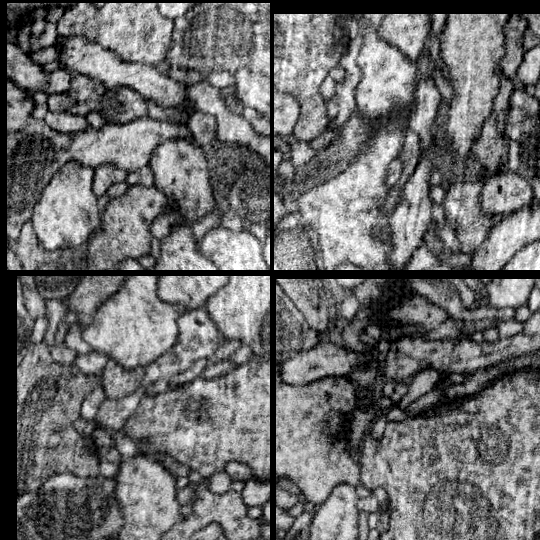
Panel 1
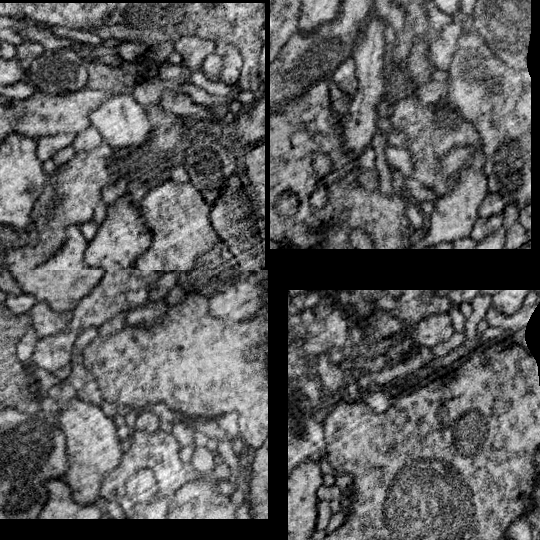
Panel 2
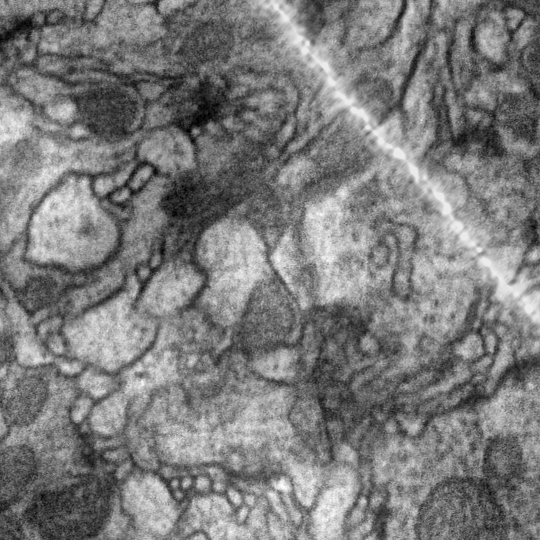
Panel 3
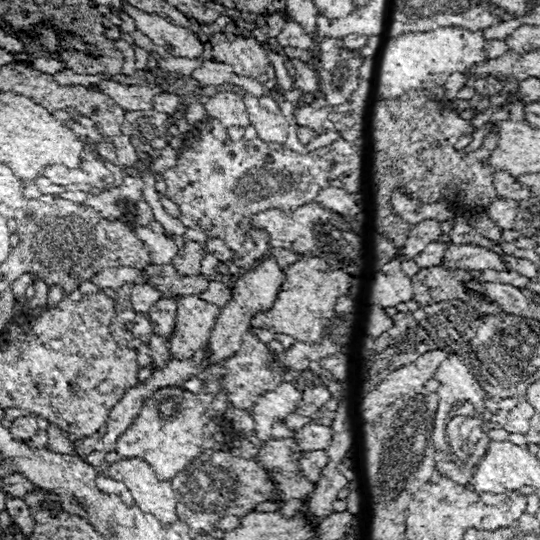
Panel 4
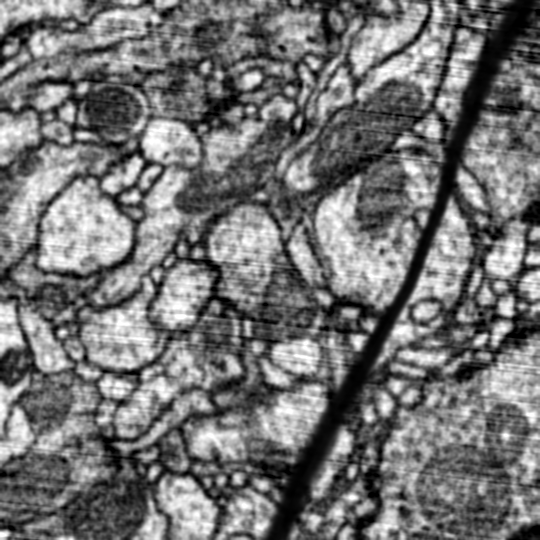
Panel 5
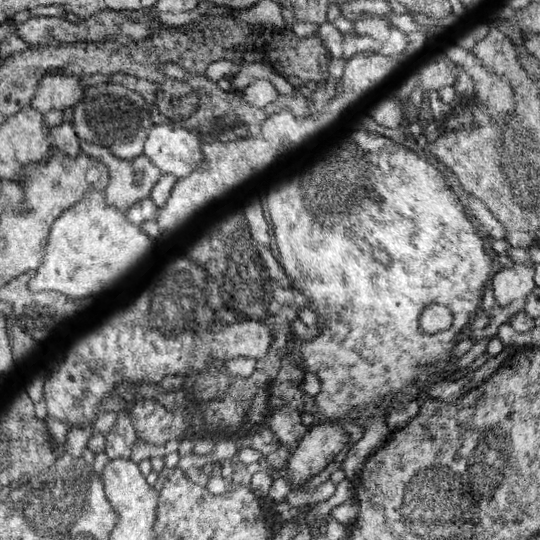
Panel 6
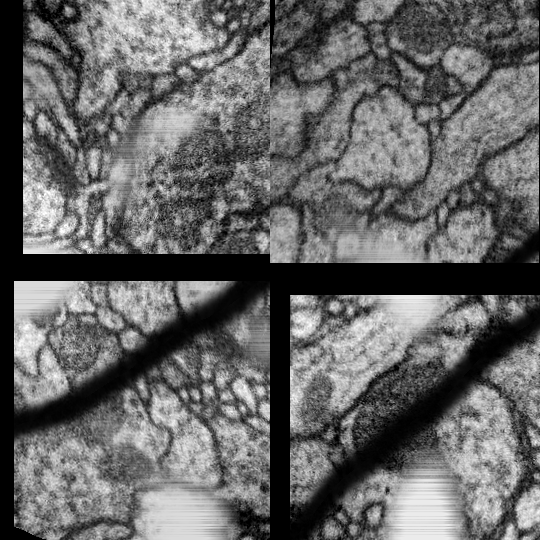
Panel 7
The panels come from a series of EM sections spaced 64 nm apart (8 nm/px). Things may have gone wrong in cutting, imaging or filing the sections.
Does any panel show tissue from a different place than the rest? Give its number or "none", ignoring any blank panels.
4

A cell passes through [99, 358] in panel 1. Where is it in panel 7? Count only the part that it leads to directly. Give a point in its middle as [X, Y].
[112, 322]

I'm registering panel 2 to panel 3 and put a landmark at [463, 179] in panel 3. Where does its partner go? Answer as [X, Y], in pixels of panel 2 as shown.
[417, 131]

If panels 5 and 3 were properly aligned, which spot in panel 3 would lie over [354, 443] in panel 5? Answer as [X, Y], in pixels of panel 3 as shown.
[364, 477]

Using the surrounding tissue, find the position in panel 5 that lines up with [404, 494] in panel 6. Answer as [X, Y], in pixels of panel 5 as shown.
[425, 482]

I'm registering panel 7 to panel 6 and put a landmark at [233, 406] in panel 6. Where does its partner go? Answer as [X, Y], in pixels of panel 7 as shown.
[252, 345]

